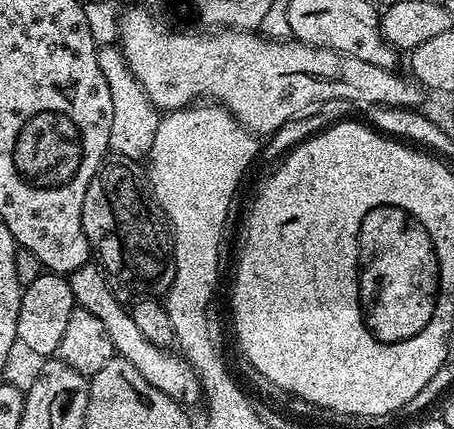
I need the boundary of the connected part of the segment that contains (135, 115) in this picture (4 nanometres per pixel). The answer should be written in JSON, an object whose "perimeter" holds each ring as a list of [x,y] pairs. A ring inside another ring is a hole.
{"perimeter":[[[115,45],[99,47],[97,49],[98,64],[102,74],[110,87],[110,96],[113,101],[113,123],[110,124],[109,149],[119,157],[141,161],[147,157],[154,144],[154,135],[160,123],[160,114],[153,105],[144,86],[137,80],[125,62],[124,54]]]}

